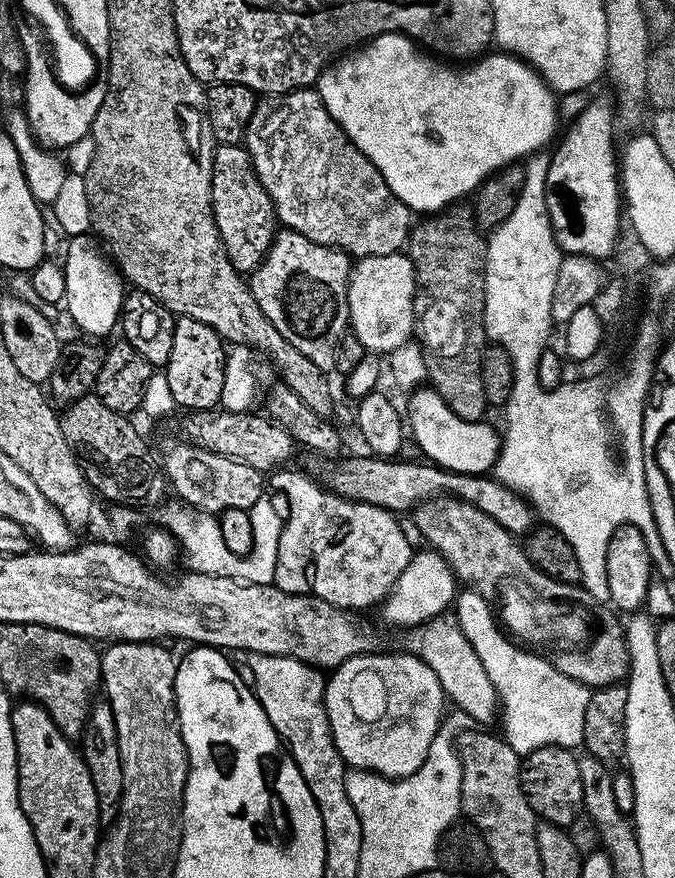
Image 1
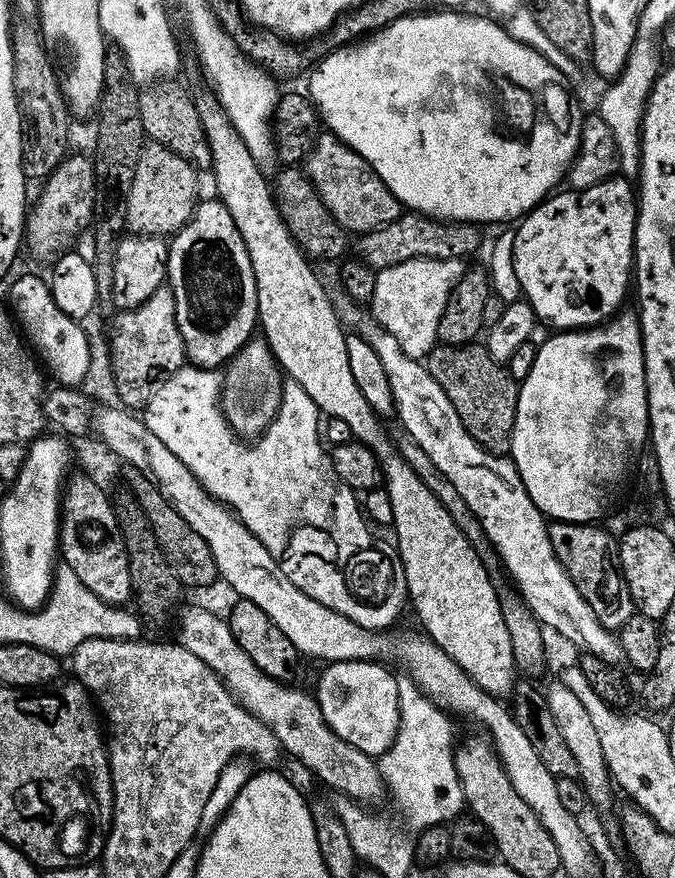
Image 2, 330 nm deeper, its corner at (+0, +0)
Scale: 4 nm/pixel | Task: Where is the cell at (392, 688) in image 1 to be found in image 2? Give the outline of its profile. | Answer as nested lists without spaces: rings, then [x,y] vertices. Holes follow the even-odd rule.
[[[370,660],[338,661],[329,663],[316,684],[314,699],[319,702],[322,718],[350,746],[362,750],[367,756],[379,758],[391,746],[400,725],[400,711],[398,710],[398,686],[396,676],[384,669],[385,665]]]

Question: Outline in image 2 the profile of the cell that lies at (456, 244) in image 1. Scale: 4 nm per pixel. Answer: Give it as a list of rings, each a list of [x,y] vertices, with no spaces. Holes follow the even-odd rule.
[[[483,343],[440,344],[432,349],[426,357],[428,373],[446,390],[446,398],[454,402],[462,426],[488,452],[503,456],[511,449],[514,418],[520,393],[518,382],[508,373],[505,365],[490,358]]]

